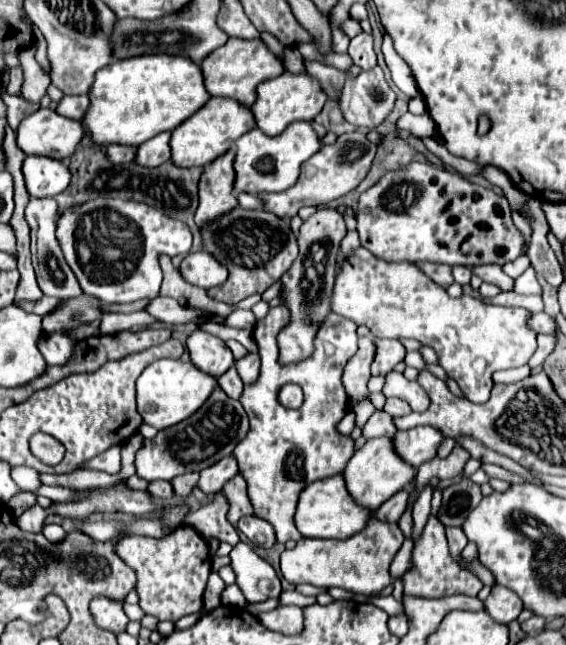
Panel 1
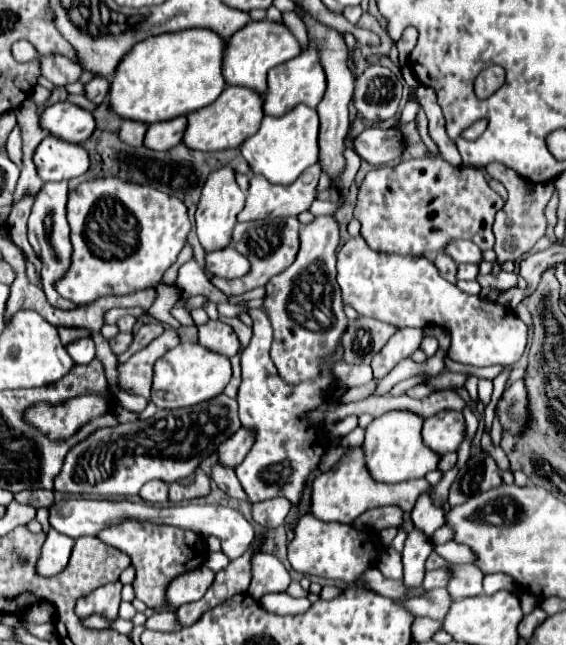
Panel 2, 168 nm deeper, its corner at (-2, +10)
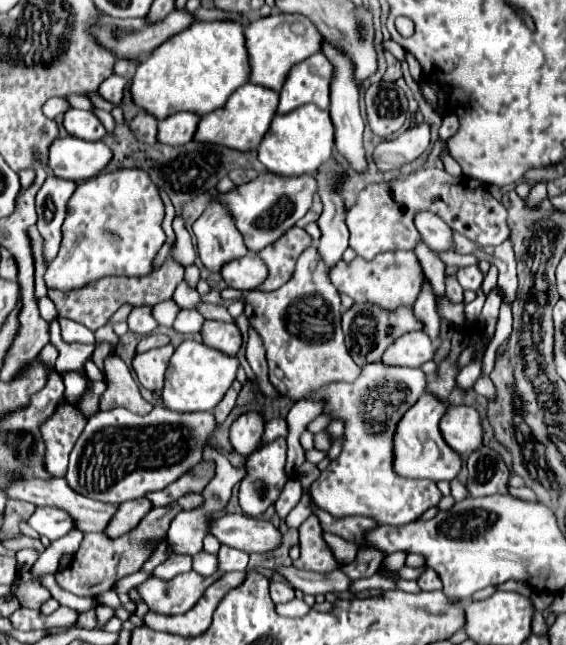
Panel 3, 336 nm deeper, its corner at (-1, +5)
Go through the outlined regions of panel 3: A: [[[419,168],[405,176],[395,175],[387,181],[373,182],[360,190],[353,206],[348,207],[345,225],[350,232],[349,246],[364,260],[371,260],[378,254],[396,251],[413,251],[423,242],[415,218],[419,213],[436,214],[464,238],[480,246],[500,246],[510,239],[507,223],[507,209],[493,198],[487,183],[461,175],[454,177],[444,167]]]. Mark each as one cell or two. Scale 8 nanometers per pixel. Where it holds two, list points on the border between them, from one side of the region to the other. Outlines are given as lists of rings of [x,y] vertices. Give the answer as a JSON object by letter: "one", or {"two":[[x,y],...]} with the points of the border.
{"A":"one"}

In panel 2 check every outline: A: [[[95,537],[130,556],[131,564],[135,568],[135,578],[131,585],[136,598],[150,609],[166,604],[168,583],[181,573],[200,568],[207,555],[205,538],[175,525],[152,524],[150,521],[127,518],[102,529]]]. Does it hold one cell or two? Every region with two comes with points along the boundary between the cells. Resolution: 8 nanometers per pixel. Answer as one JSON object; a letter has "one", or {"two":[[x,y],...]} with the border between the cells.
{"A":"one"}

